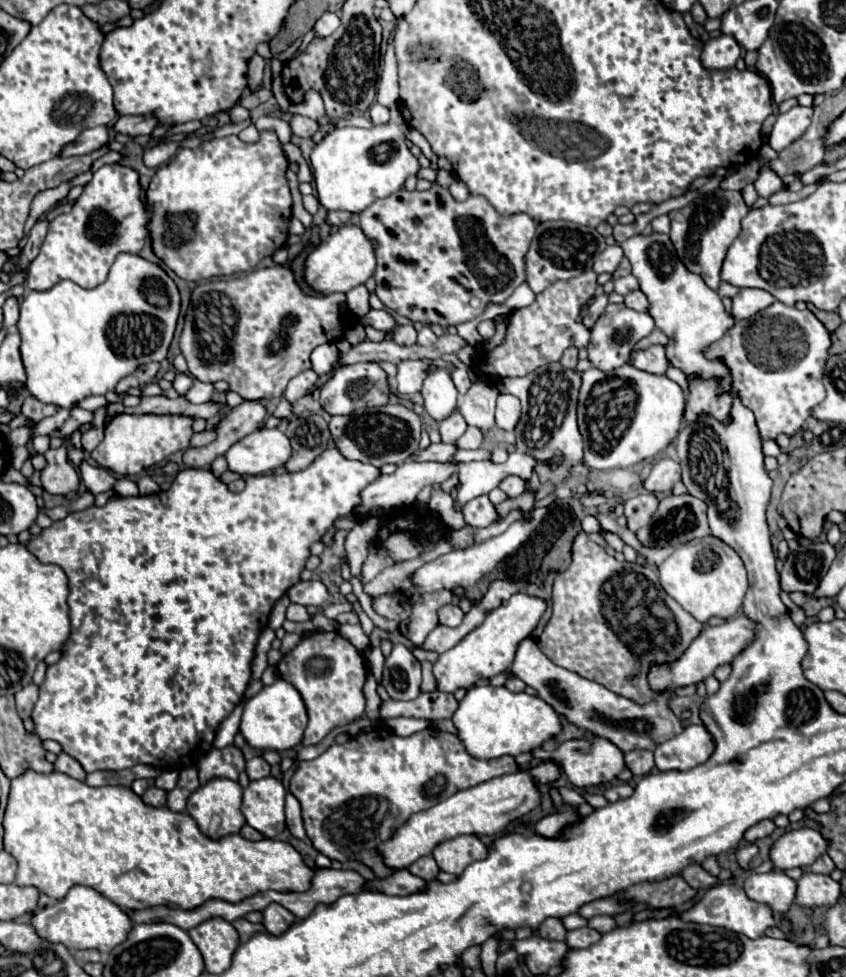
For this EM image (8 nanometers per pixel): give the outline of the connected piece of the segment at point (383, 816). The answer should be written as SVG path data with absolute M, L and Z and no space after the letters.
M386 726L374 728L370 734L358 734L344 744L332 744L316 760L300 762L298 770L290 780L290 792L302 802L302 822L306 836L312 840L312 846L328 856L330 860L346 862L350 858L362 860L372 872L380 878L390 876L394 870L386 868L382 858L376 858L376 846L392 836L392 832L402 826L412 814L432 808L436 802L450 798L458 790L476 786L478 782L492 780L496 776L514 774L520 766L512 756L496 760L476 760L472 758L456 734L440 732L436 728L426 728L408 738L390 734Z

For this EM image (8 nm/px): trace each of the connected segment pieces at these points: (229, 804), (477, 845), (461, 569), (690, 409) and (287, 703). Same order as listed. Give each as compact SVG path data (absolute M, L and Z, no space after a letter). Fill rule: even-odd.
M212 778L188 798L188 814L196 820L198 828L206 836L220 840L228 834L238 834L246 824L240 812L240 804L242 788L238 782L228 778ZM212 816L220 816L220 826L214 834L210 834Z
M456 836L436 846L432 856L442 872L460 876L468 864L486 856L486 844L482 844L476 836Z
M537 508L533 512L532 520L518 520L514 524L510 524L510 528L500 534L500 536L494 536L486 542L480 542L480 544L474 544L472 548L468 550L454 550L454 552L448 552L428 564L424 564L422 568L418 568L410 580L412 584L416 586L416 590L420 594L424 592L436 592L436 590L454 590L456 586L462 586L462 588L468 588L472 584L476 584L482 576L490 574L506 556L514 554L528 538L530 534L536 530L537 526L542 522L548 513L548 508Z
M688 378L690 392L686 396L686 412L684 418L688 422L694 422L700 414L708 412L720 422L728 422L728 412L732 406L730 394L716 394L716 380L700 380L700 378Z
M278 678L274 684L262 686L258 694L246 700L242 710L242 720L240 720L240 734L252 748L260 752L266 750L282 752L300 744L306 724L308 724L308 716L306 716L304 700L300 698L298 690L290 682Z

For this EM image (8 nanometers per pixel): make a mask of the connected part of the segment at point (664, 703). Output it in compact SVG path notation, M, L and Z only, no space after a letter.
M526 638L520 642L516 650L516 658L512 664L512 672L526 682L530 688L538 692L538 696L554 708L558 716L564 716L568 722L576 724L578 728L602 736L610 742L614 742L622 752L630 750L654 750L658 744L666 742L668 738L680 734L682 722L674 716L674 712L668 706L670 694L658 696L656 700L648 704L636 704L630 698L624 698L598 682L586 680L566 668L560 668L552 664L536 646L532 638Z

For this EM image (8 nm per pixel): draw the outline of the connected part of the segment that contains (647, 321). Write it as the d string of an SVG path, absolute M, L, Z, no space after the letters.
M608 306L606 314L602 314L592 328L592 336L590 336L590 344L588 344L588 358L596 368L600 368L604 372L614 370L622 364L626 364L632 346L640 338L648 336L652 330L654 330L654 320L648 312L636 312L626 306L612 306L612 308Z

